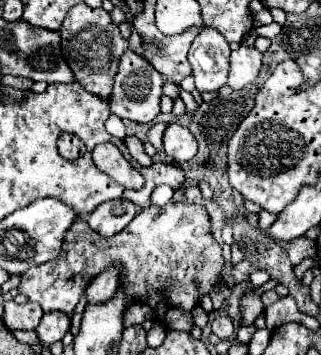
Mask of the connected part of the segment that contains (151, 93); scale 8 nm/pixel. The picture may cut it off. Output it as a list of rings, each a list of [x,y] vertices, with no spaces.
[[[127,49],[119,63],[109,107],[121,119],[129,119],[135,123],[149,123],[159,115],[159,97],[161,97],[163,83],[165,83],[165,77],[161,77],[161,73],[157,73],[143,57]]]

